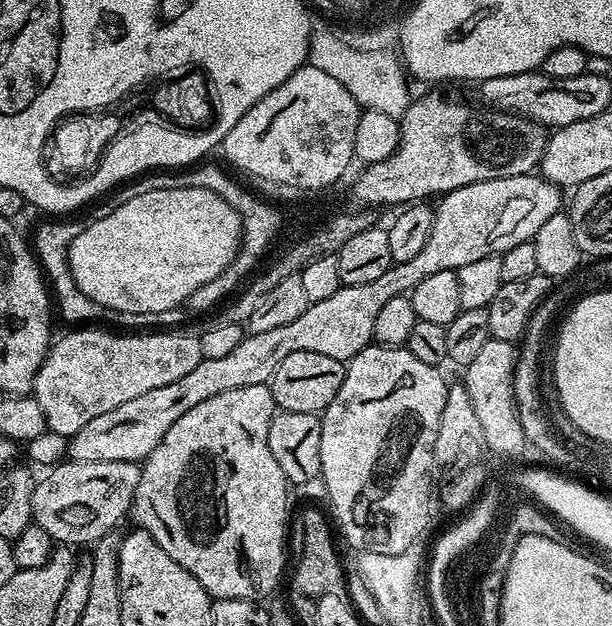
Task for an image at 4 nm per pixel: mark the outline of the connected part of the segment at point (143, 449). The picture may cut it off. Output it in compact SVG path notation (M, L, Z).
M523 173L513 177L470 183L466 187L458 187L454 191L443 194L439 198L440 206L438 204L435 206L432 215L432 225L428 228L426 247L422 247L422 251L418 251L414 259L393 264L392 268L387 269L379 279L374 279L374 283L341 285L338 291L334 291L334 295L330 295L330 299L308 304L298 319L261 333L249 332L242 339L242 343L238 343L234 351L222 355L222 359L204 359L198 363L198 367L194 367L194 371L182 375L182 379L174 379L174 383L166 383L166 387L154 387L154 391L146 391L143 395L138 395L96 416L95 419L90 419L90 423L83 425L82 431L68 438L67 460L82 463L98 463L99 461L143 463L154 451L154 447L162 443L166 431L170 431L170 427L174 427L174 423L178 423L178 419L182 419L182 415L186 415L190 407L198 407L198 403L211 399L214 395L222 395L222 391L234 391L234 387L268 385L274 371L278 371L278 363L282 363L282 359L286 359L286 355L294 351L318 351L318 355L330 355L330 359L338 359L345 363L351 361L354 355L361 353L367 345L373 344L374 322L382 312L382 306L389 299L411 294L412 289L418 287L418 283L422 283L426 275L434 275L434 271L458 270L466 267L466 263L474 263L483 257L497 256L510 251L510 247L518 247L518 243L531 241L536 236L538 227L542 227L542 223L546 223L550 215L561 212L560 193L562 193L561 186L546 180L542 175Z

